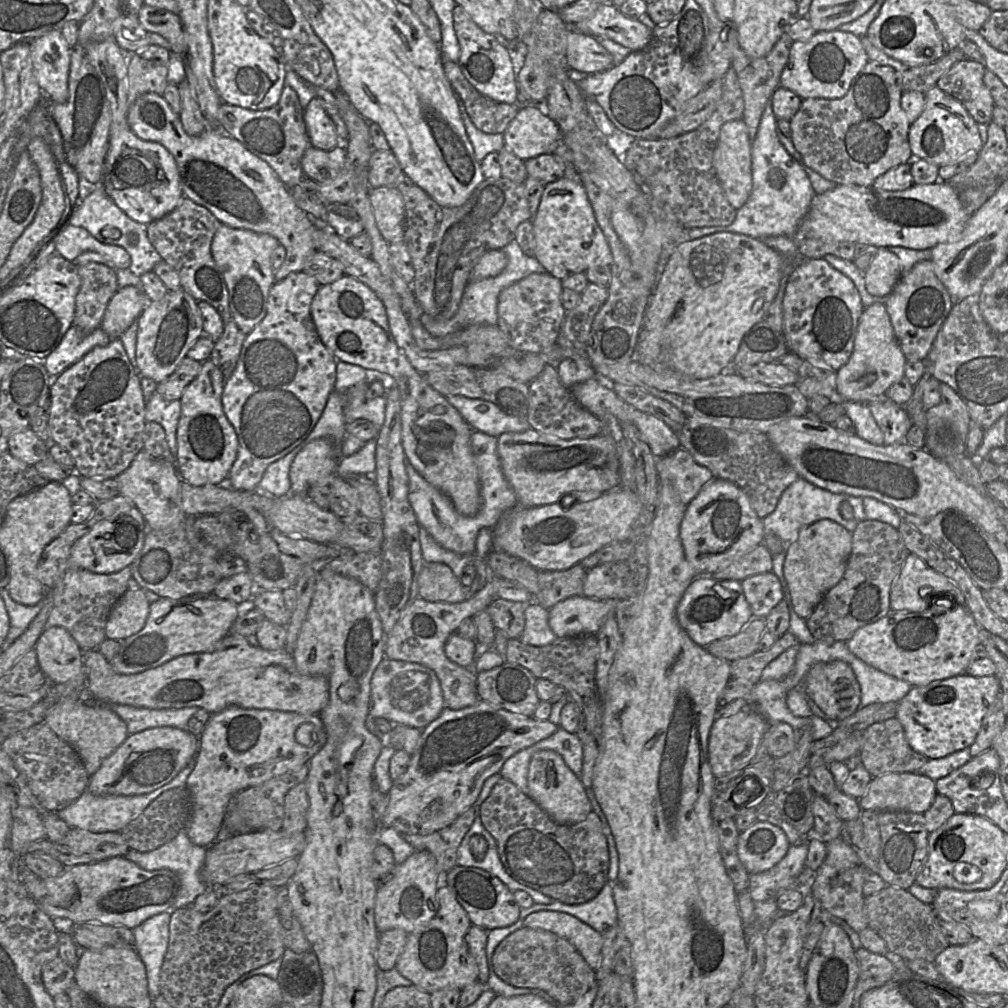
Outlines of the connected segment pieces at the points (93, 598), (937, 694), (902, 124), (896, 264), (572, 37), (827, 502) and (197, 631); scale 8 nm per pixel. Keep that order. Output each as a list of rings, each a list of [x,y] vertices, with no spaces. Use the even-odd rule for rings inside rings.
[[[125,567],[112,574],[96,574],[79,568],[69,568],[65,570],[62,577],[59,577],[53,588],[48,590],[52,590],[53,608],[47,619],[46,628],[59,626],[66,629],[83,652],[97,649],[106,639],[105,627],[111,609],[129,589],[141,589],[138,583],[132,579],[130,567]]]
[[[962,674],[925,686],[913,687],[898,703],[895,718],[901,723],[908,743],[916,752],[929,759],[938,759],[969,748],[997,700],[1000,700],[1000,683],[995,675],[974,677]]]
[[[869,60],[842,98],[803,99],[798,111],[789,120],[790,139],[801,154],[802,165],[837,185],[872,187],[877,177],[898,165],[908,163],[912,156],[908,142],[911,123],[901,107],[903,93],[901,74],[896,69]]]
[[[879,248],[868,269],[862,273],[870,295],[889,296],[901,277],[900,262],[888,248]]]
[[[569,31],[566,55],[569,68],[582,74],[602,72],[614,66],[612,55],[600,44],[599,39],[579,31]]]
[[[799,477],[782,493],[775,510],[762,519],[765,536],[775,535],[786,544],[795,541],[802,529],[820,520],[832,520],[852,533],[857,525],[865,520],[879,521],[898,529],[903,515],[874,498],[835,494]]]
[[[161,598],[151,602],[143,629],[120,640],[119,650],[109,663],[119,674],[137,674],[182,655],[210,652],[232,631],[237,618],[237,605],[230,600],[214,598],[180,602]]]

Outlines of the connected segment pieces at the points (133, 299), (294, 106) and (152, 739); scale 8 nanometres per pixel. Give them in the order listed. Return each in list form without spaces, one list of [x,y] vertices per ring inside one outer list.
[[[140,286],[120,288],[110,299],[101,328],[111,338],[119,338],[141,315],[149,299]]]
[[[285,83],[277,104],[266,110],[250,110],[223,102],[217,123],[226,134],[266,161],[287,188],[300,186],[307,190],[319,190],[319,184],[302,168],[302,157],[311,146],[303,115],[304,107],[298,95]]]
[[[155,727],[135,734],[128,735],[125,741],[101,764],[100,768],[90,775],[87,790],[96,795],[129,796],[146,794],[169,783],[186,767],[191,760],[195,760],[198,751],[199,738],[188,730],[174,727]]]

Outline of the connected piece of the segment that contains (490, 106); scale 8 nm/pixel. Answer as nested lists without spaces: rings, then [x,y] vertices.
[[[444,59],[444,71],[460,104],[475,127],[489,134],[503,133],[521,108],[518,103],[497,102],[480,93],[465,79],[457,63]]]

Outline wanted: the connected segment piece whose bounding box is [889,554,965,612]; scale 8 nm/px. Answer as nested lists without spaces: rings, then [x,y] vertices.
[[[910,554],[892,584],[889,604],[892,611],[924,612],[941,595],[951,595],[958,605],[965,599],[958,586]]]

